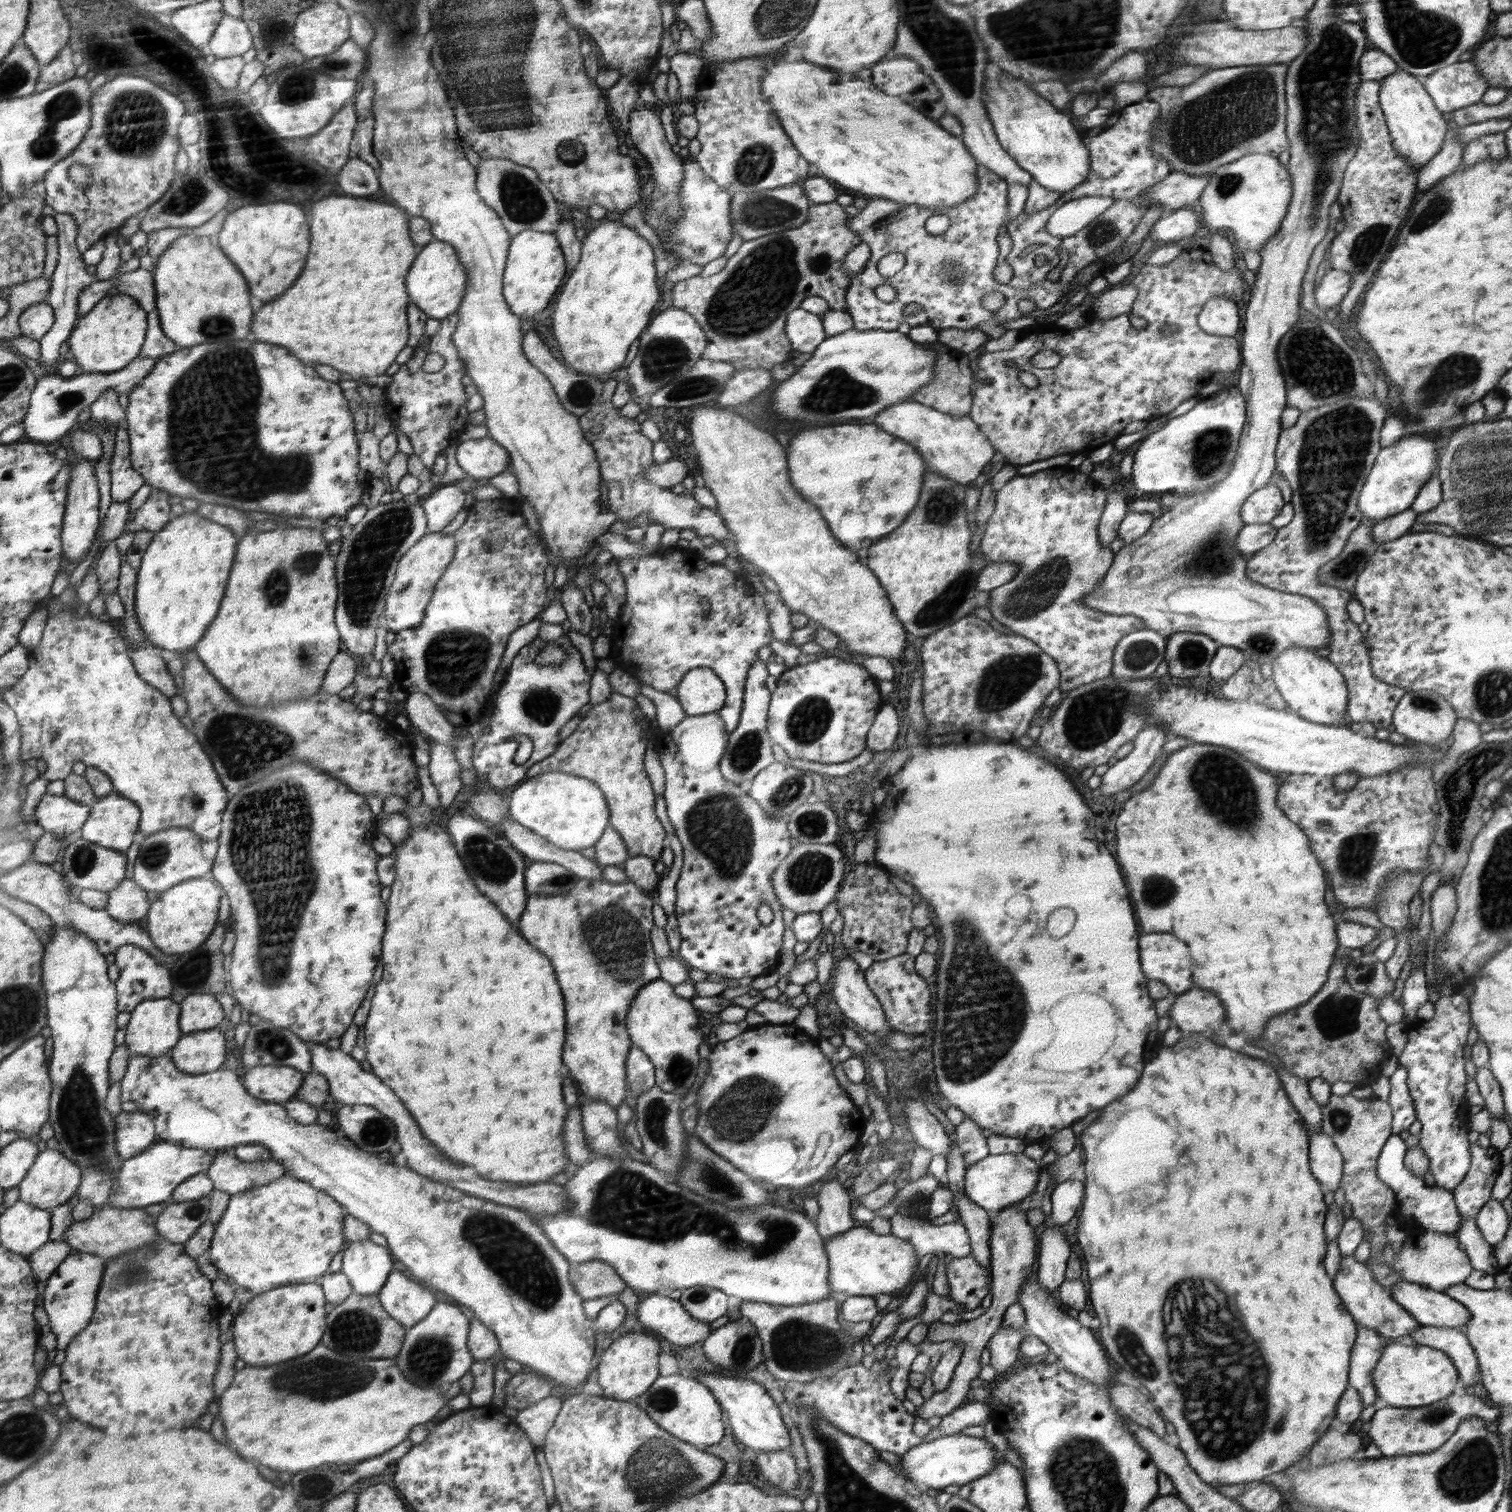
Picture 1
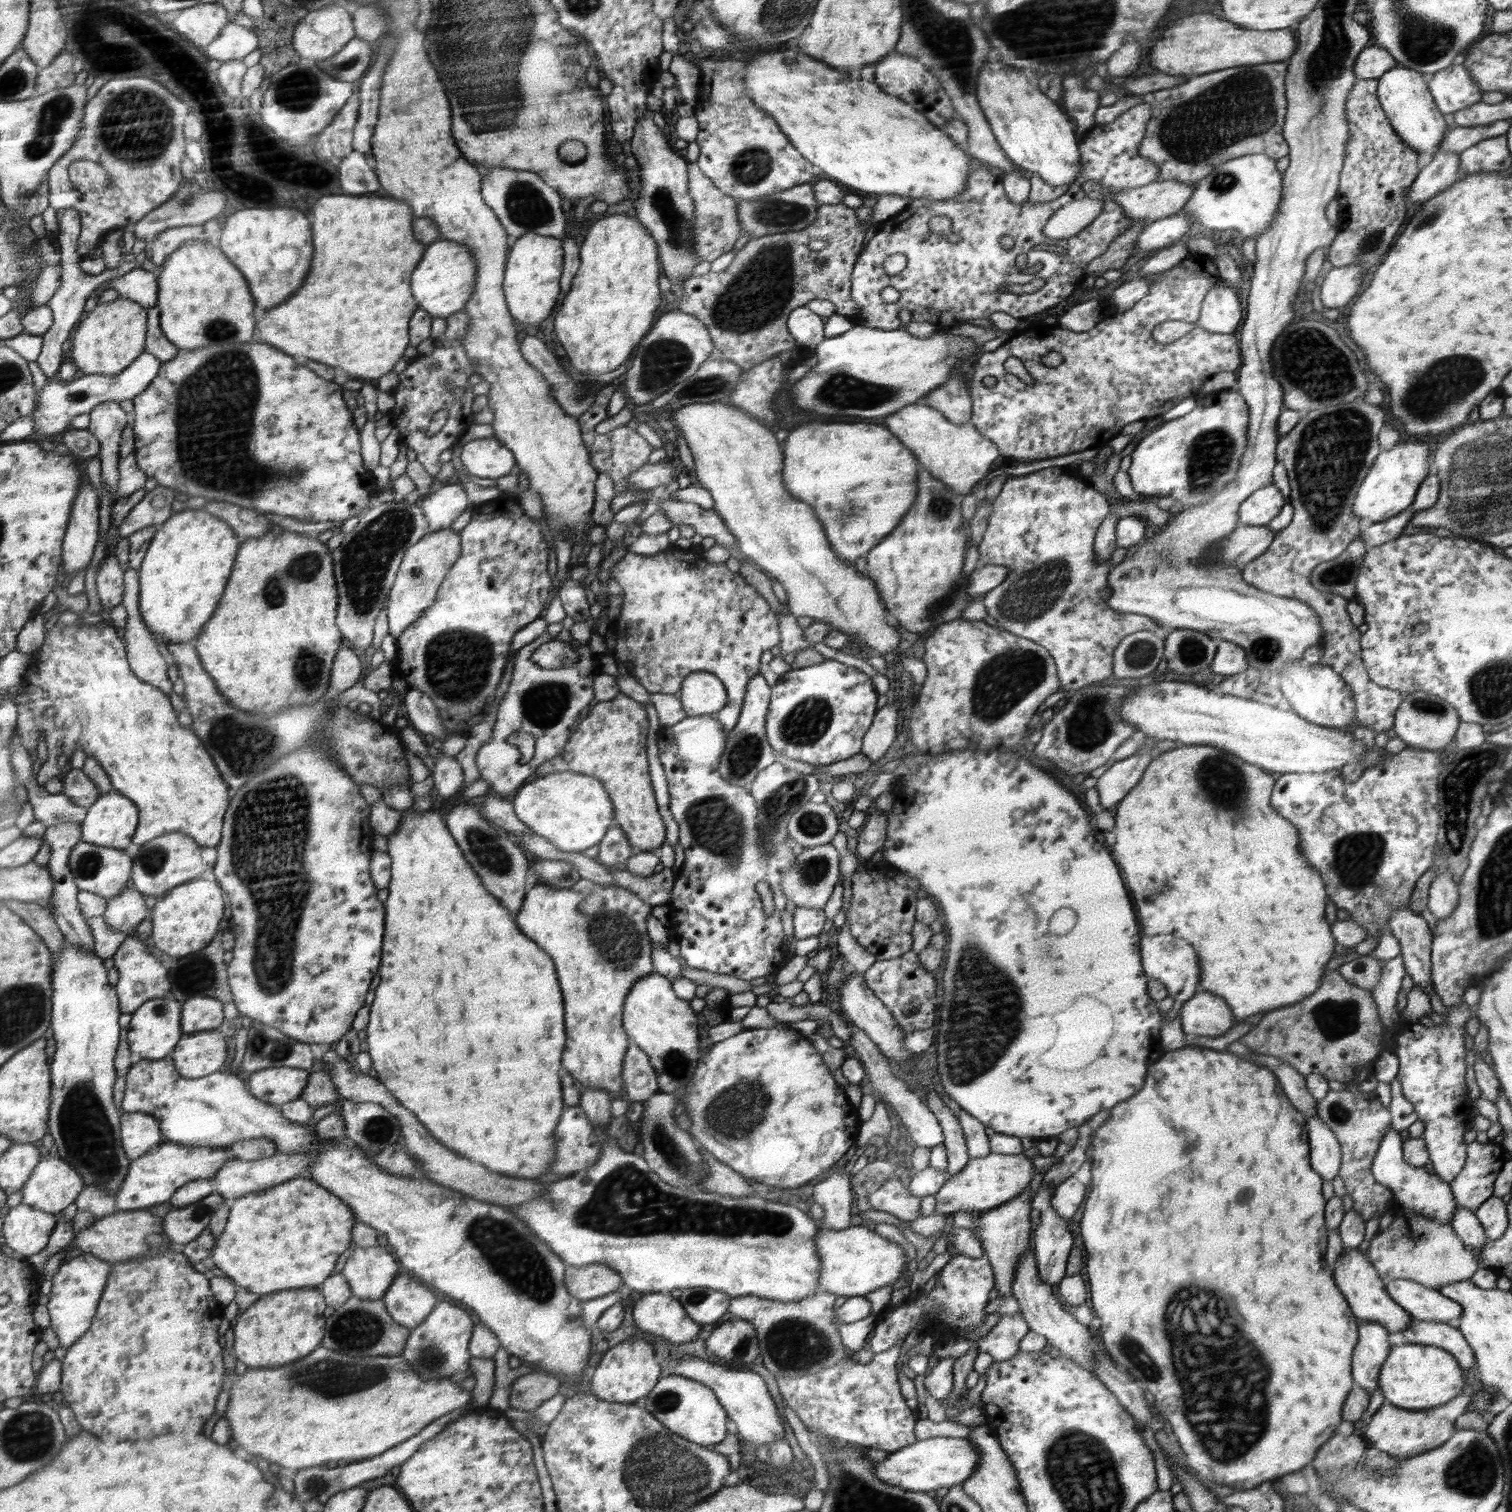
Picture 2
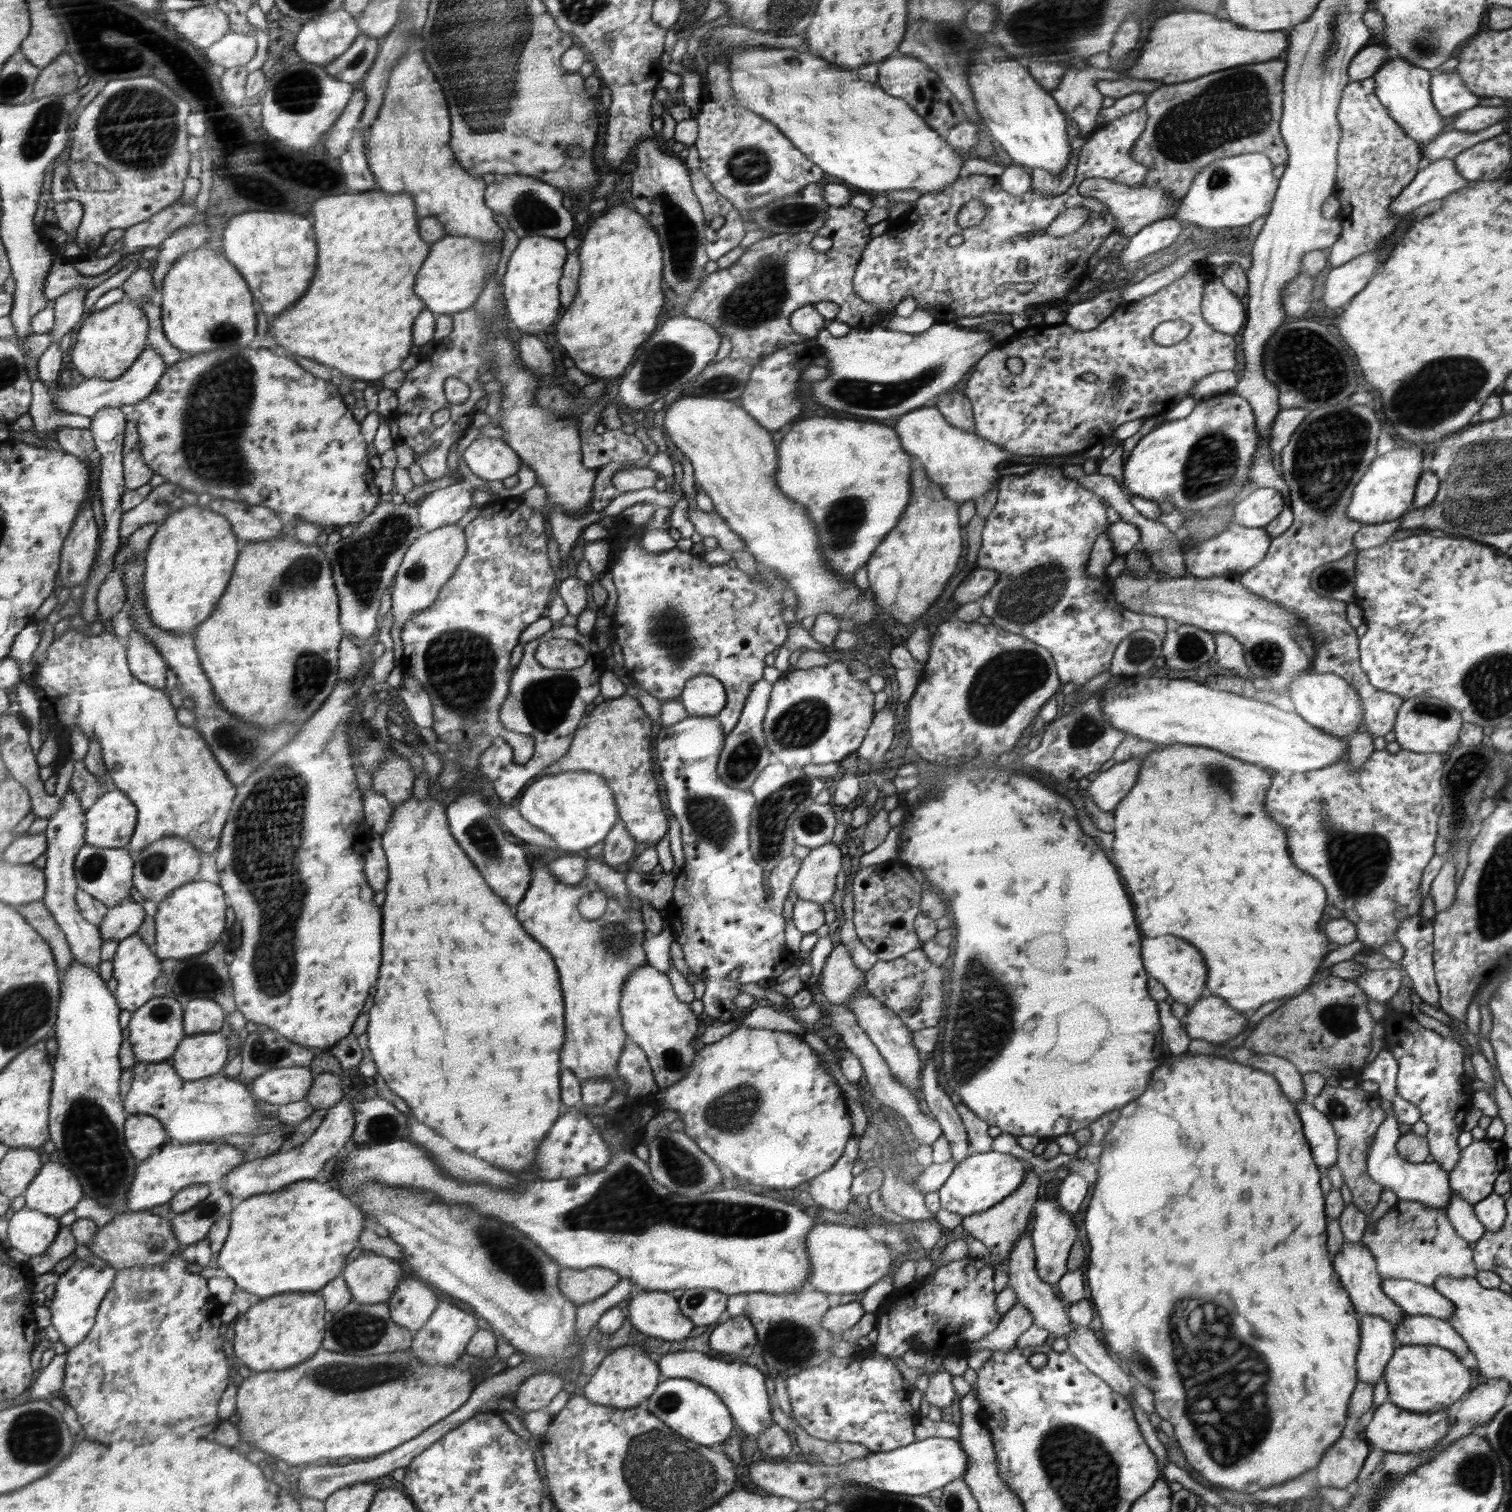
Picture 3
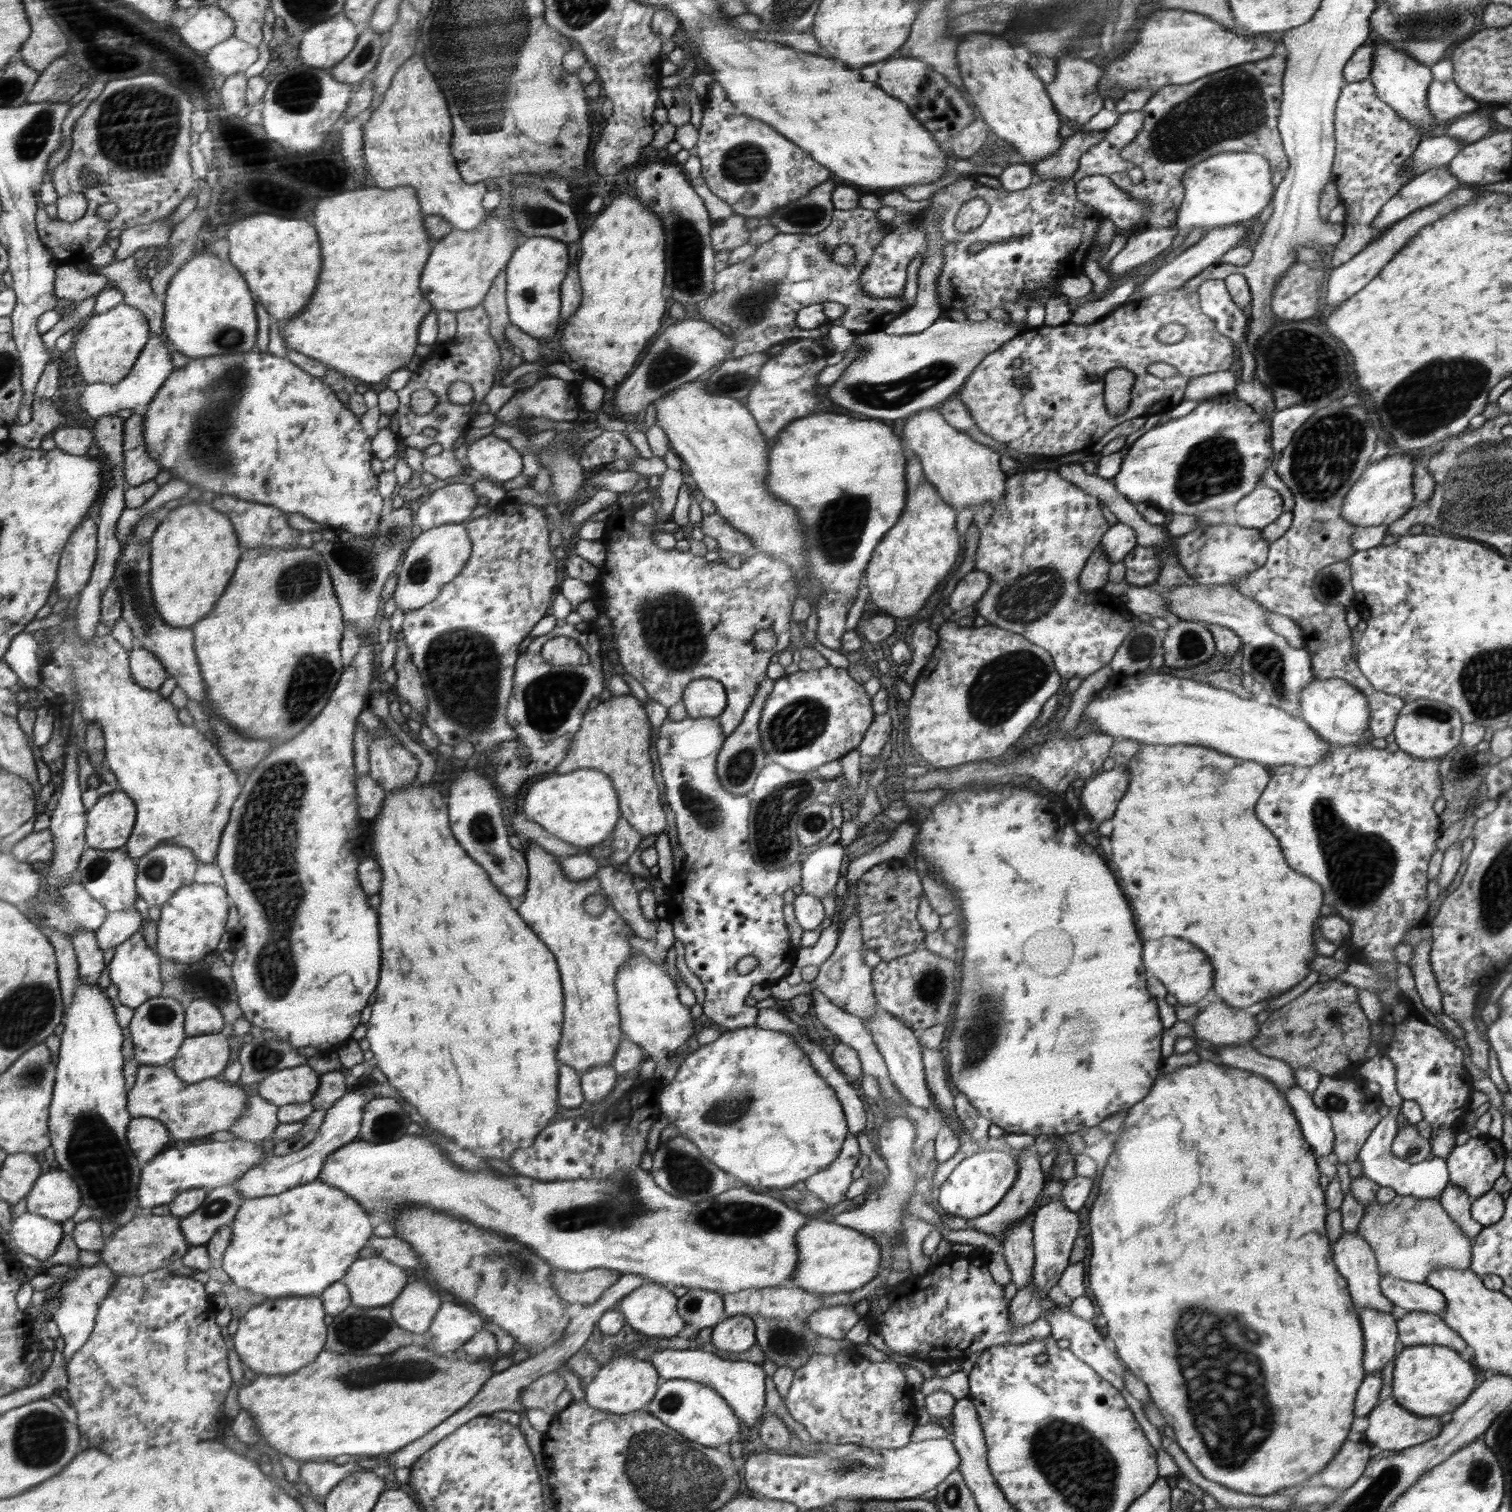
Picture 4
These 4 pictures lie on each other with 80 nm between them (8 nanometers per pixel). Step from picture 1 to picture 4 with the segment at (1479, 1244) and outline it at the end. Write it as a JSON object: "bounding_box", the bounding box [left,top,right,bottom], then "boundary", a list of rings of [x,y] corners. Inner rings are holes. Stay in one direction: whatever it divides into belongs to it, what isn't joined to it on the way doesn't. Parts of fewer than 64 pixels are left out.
{"bounding_box":[1439,1182,1485,1240],"boundary":[[[1449,1182],[1446,1188],[1439,1196],[1442,1208],[1446,1210],[1450,1218],[1460,1226],[1466,1236],[1472,1240],[1478,1236],[1478,1233],[1485,1228],[1484,1225],[1476,1222],[1471,1218],[1471,1204],[1472,1198],[1469,1194],[1457,1184]]]}

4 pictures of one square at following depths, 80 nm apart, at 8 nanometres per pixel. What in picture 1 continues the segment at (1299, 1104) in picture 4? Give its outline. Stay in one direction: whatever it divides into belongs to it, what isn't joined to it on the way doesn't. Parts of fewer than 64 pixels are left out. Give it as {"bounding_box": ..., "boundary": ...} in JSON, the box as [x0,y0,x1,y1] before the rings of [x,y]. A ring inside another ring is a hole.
{"bounding_box":[1310,1131,1343,1191],"boundary":[[[1324,1131],[1310,1134],[1310,1168],[1322,1186],[1336,1191],[1343,1177],[1343,1158],[1341,1152]]]}

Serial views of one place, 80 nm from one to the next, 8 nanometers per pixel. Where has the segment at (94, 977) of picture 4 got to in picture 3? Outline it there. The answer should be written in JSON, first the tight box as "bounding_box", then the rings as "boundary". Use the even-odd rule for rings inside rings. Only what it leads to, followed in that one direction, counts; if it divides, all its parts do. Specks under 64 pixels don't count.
{"bounding_box":[43,789,105,968],"boundary":[[[69,789],[62,799],[62,808],[49,820],[50,823],[46,830],[49,838],[47,852],[49,861],[45,869],[48,888],[43,899],[66,931],[74,957],[84,965],[99,968],[103,961],[102,948],[105,942],[101,933],[101,925],[92,924],[86,920],[77,901],[80,885],[77,879],[76,861],[80,851],[87,846],[87,813],[79,794],[74,789]]]}

